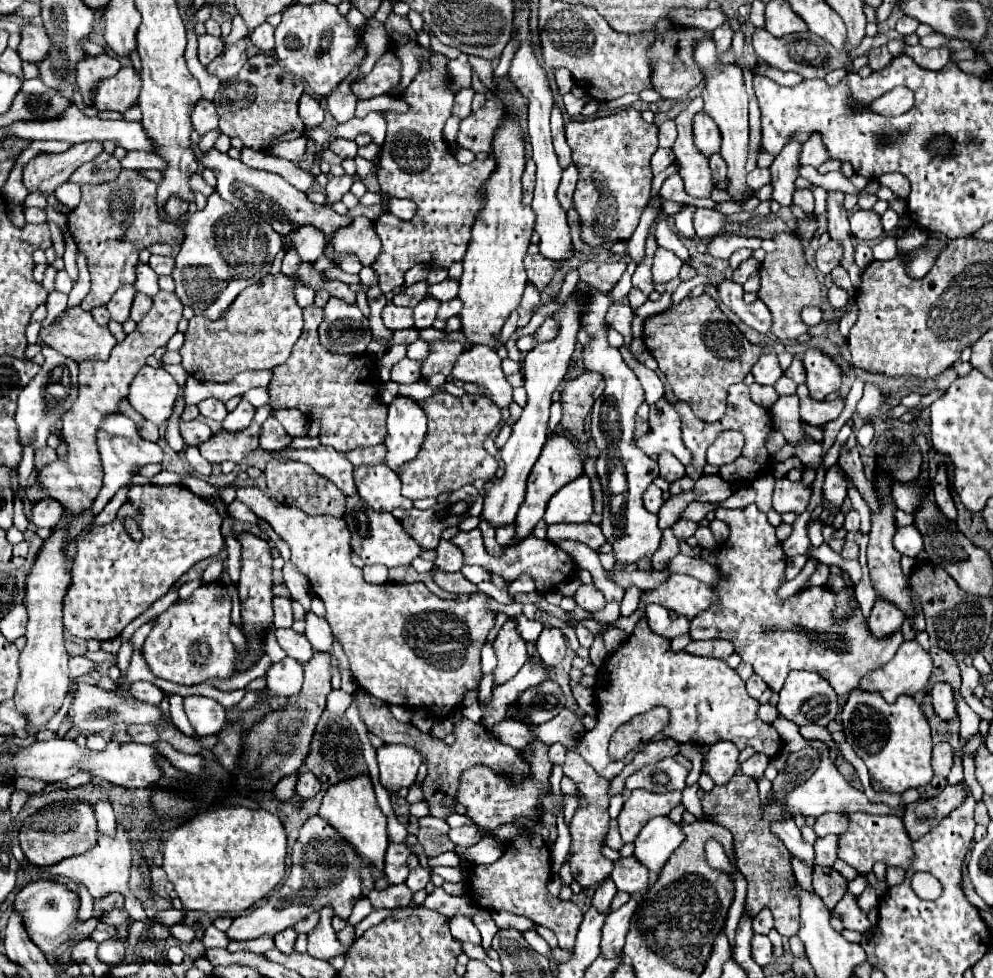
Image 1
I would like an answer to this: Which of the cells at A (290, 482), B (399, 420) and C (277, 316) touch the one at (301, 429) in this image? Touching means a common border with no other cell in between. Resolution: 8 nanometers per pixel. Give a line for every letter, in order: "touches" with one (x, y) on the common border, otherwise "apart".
A: apart
B: apart
C: apart

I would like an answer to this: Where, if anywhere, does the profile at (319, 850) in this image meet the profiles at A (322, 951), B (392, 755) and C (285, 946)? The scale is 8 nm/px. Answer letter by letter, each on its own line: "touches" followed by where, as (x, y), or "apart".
A: touches (328, 906)
B: apart
C: touches (282, 930)

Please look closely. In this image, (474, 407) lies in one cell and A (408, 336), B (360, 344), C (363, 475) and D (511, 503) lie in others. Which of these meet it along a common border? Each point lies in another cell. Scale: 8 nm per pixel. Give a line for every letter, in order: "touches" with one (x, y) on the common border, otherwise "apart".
A: apart
B: apart
C: touches (401, 487)
D: touches (497, 475)

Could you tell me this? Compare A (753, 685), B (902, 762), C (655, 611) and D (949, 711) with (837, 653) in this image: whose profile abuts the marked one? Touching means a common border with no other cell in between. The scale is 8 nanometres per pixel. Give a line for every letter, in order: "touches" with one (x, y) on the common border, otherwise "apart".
A: touches (762, 679)
B: touches (851, 691)
C: touches (689, 626)
D: apart

